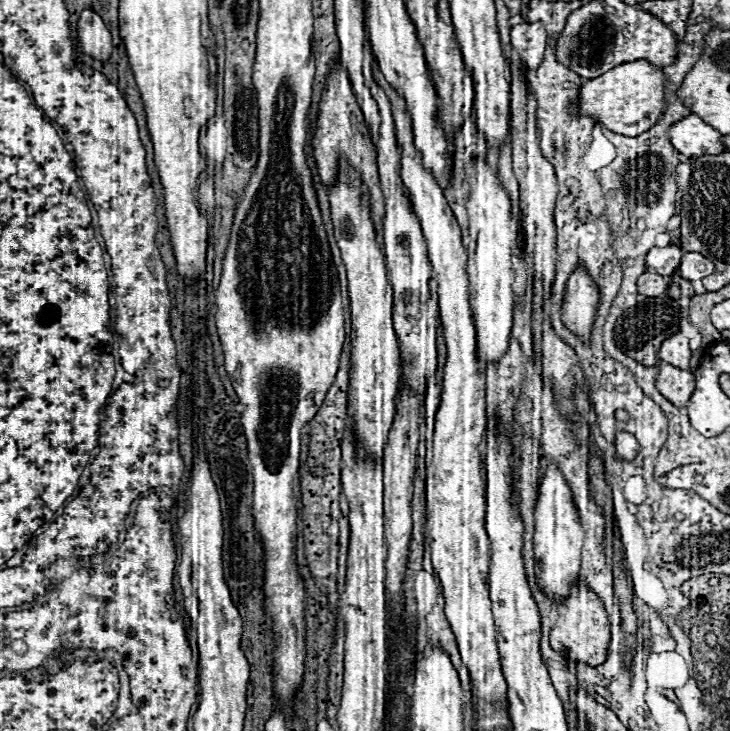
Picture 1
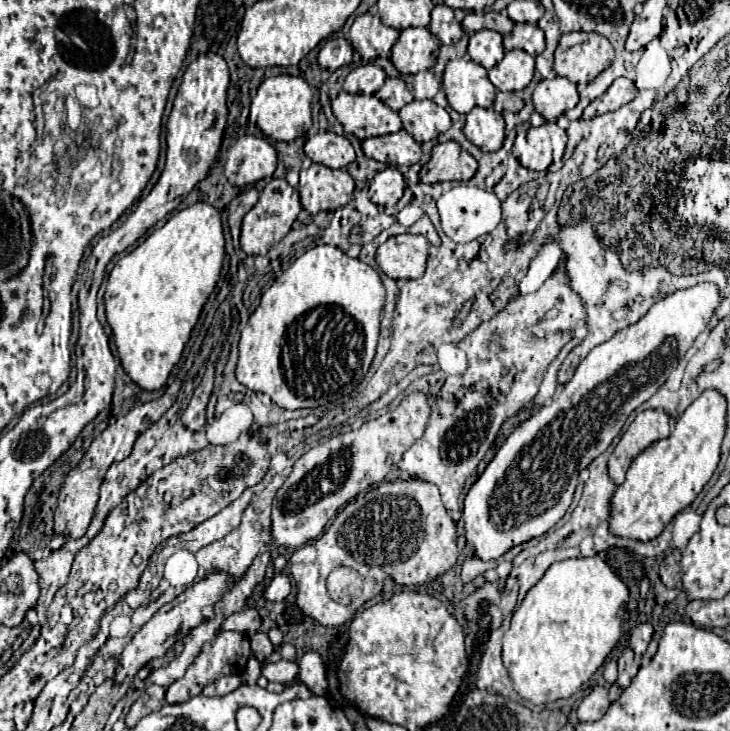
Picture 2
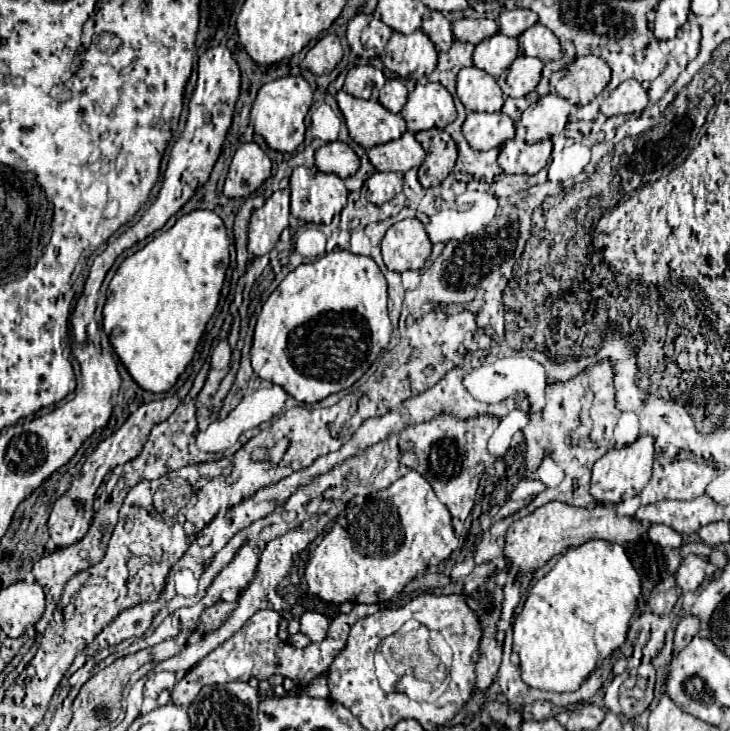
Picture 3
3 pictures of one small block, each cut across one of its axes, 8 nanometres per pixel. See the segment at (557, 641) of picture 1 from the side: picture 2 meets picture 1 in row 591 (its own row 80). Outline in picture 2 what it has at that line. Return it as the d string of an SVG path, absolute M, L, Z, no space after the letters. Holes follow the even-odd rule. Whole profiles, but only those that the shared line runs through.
M598 32L562 34L554 52L554 70L570 82L590 82L610 66L614 48Z

